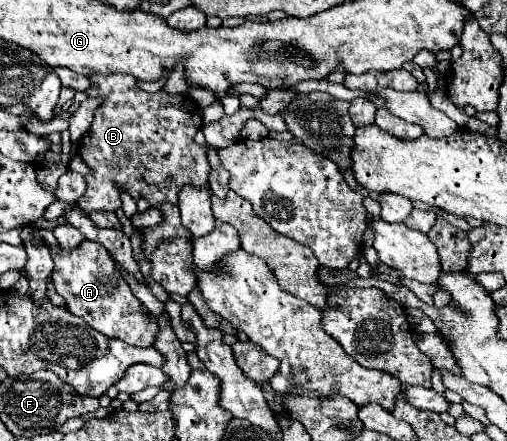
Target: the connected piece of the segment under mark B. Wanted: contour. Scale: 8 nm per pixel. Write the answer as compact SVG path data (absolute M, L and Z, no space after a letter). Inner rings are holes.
M107 75L107 77L91 77L95 87L87 91L89 97L101 95L103 105L95 111L93 125L89 133L83 135L79 141L79 155L81 159L93 169L93 175L87 175L87 189L85 195L77 201L77 205L89 213L89 211L117 211L119 205L119 193L121 189L127 189L133 199L147 197L153 207L157 207L163 201L177 203L177 193L183 185L207 185L209 177L209 161L207 151L213 149L209 145L197 145L195 133L203 127L203 117L199 109L193 109L193 101L189 97L169 97L167 93L145 93L139 91L133 81L125 81L129 75ZM111 77L121 77L113 89L111 89Z

